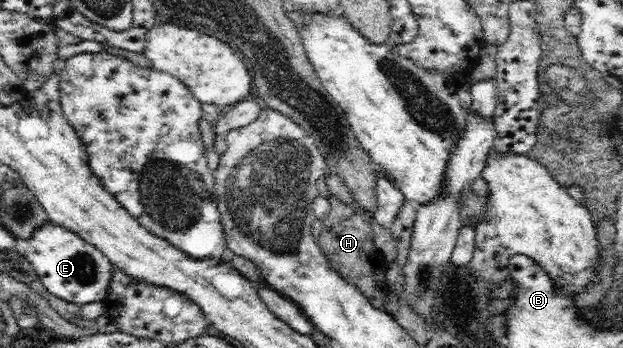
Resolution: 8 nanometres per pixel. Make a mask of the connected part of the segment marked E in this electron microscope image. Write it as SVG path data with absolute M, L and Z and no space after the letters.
M50 221L42 227L38 227L32 237L28 239L28 249L24 253L35 273L45 285L45 288L54 296L62 298L73 304L80 306L85 303L106 300L106 295L110 291L110 282L113 277L113 266L111 261L95 245L84 241L77 233L54 224Z

